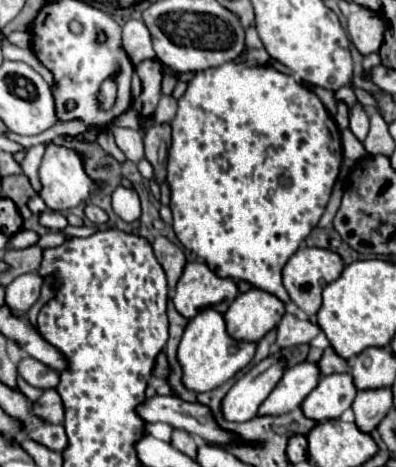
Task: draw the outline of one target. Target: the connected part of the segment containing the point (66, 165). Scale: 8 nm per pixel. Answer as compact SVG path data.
M57 144L47 146L41 168L39 168L39 178L43 184L43 190L39 192L39 196L51 210L57 210L57 212L63 212L63 210L79 206L81 202L87 202L89 196L103 186L101 182L95 182L87 176L85 166L83 166L83 154L79 154L77 150L69 150L65 146L57 146Z

